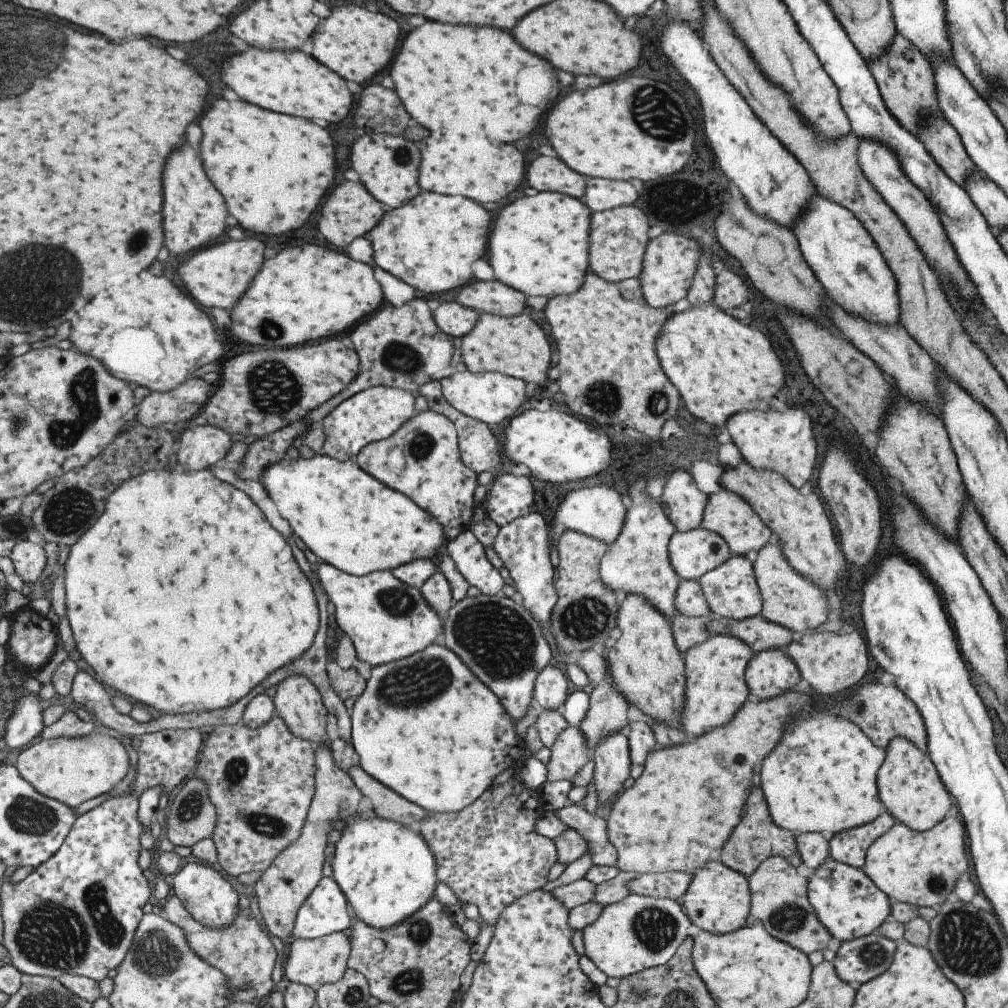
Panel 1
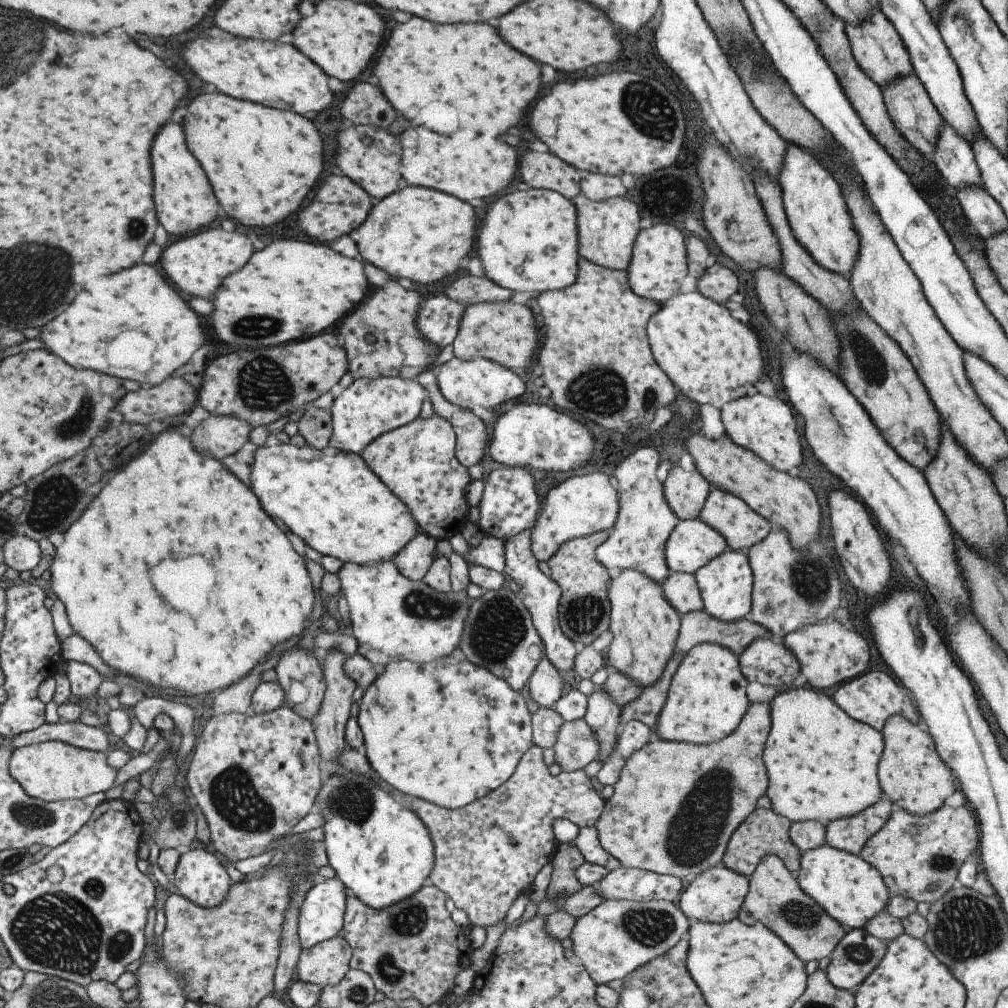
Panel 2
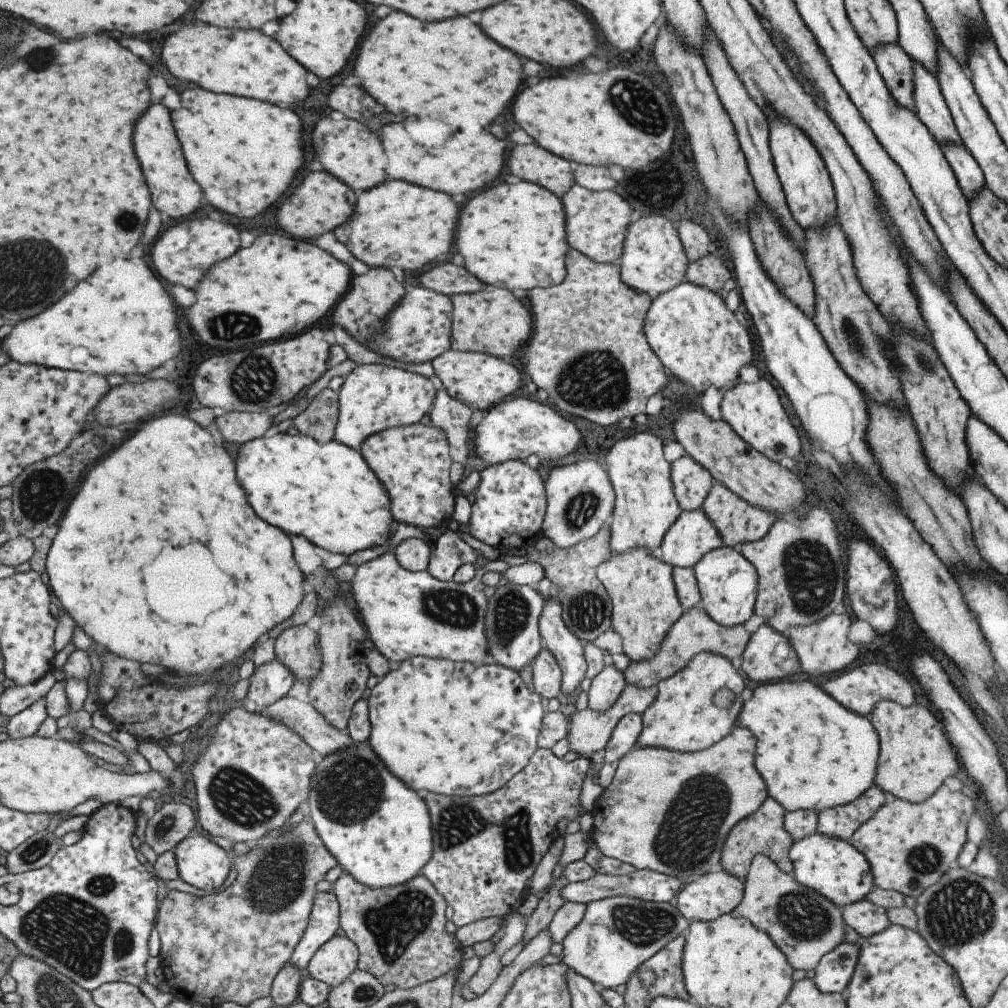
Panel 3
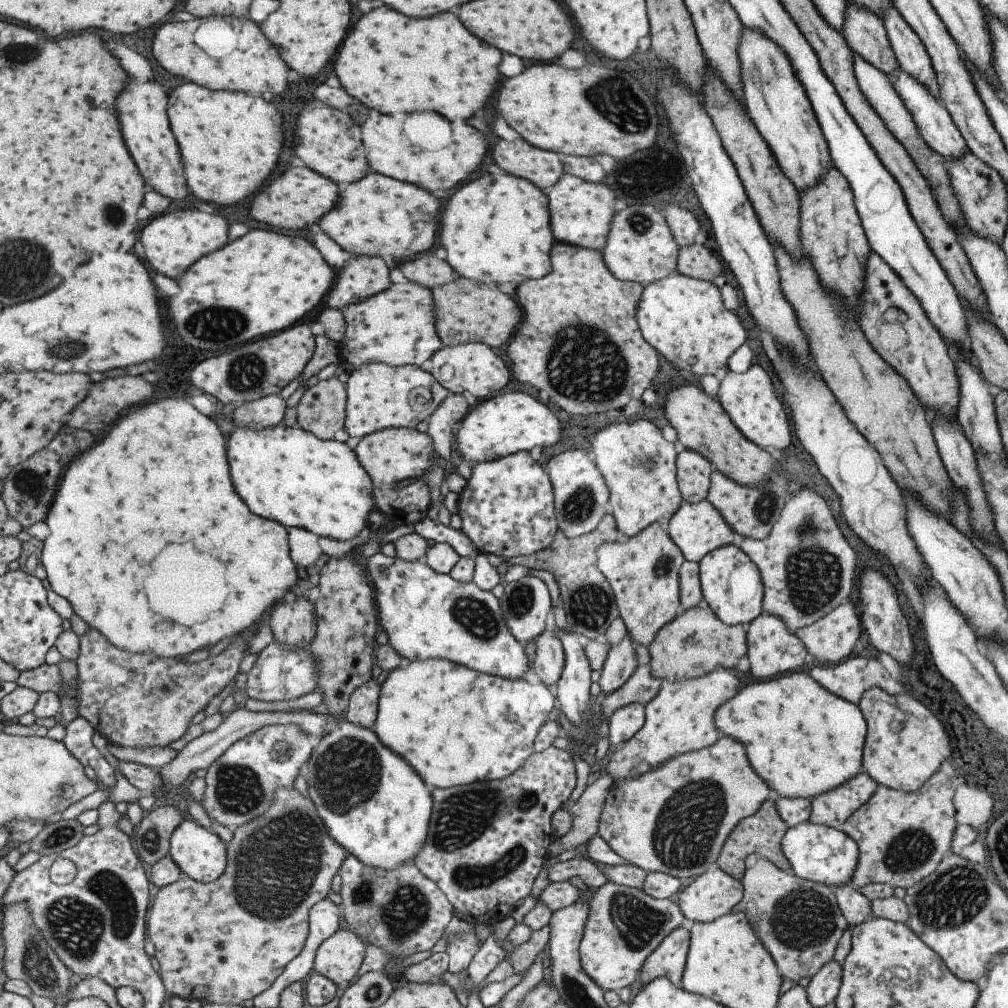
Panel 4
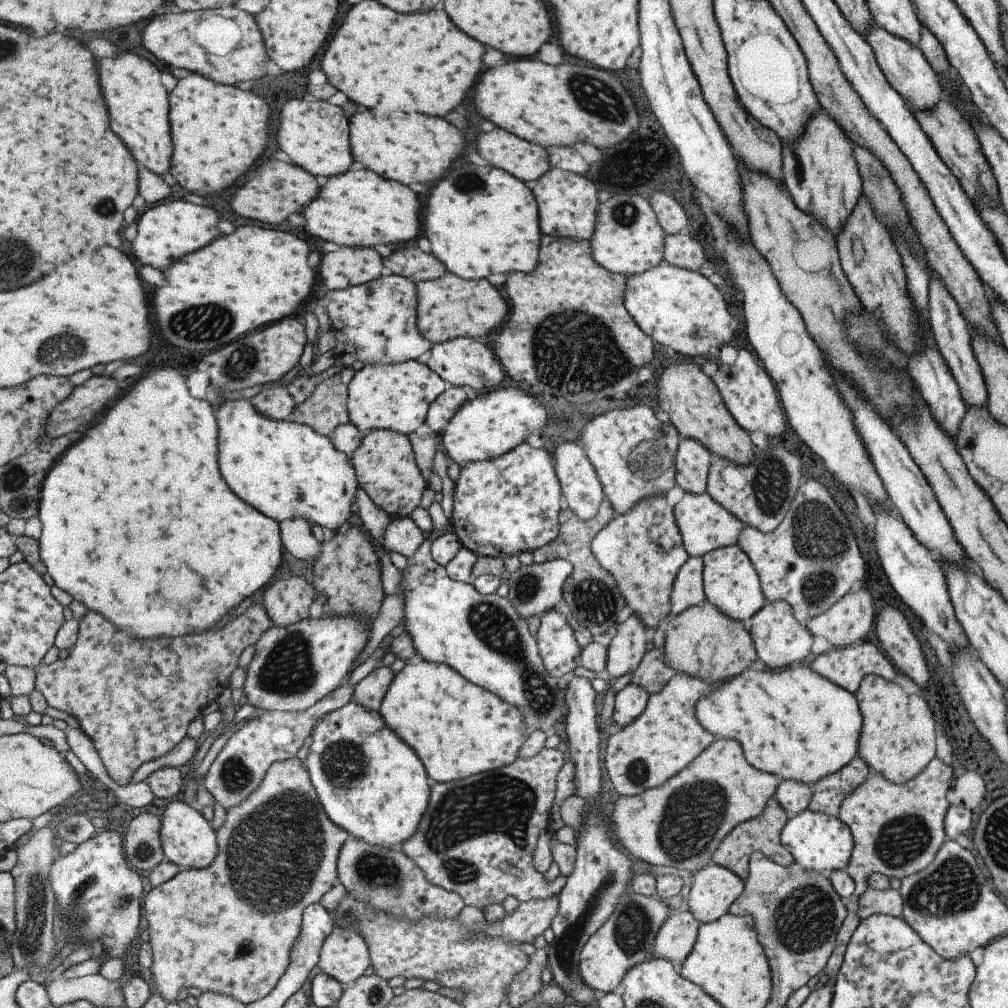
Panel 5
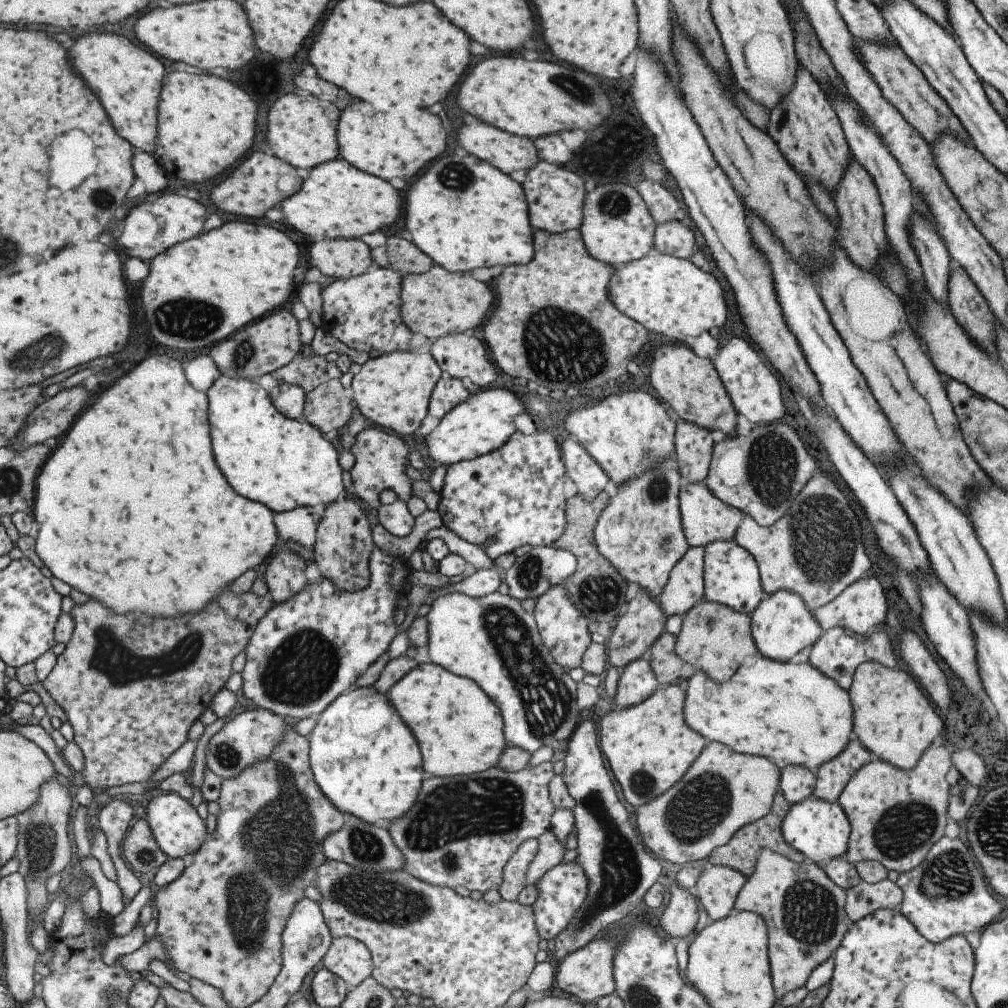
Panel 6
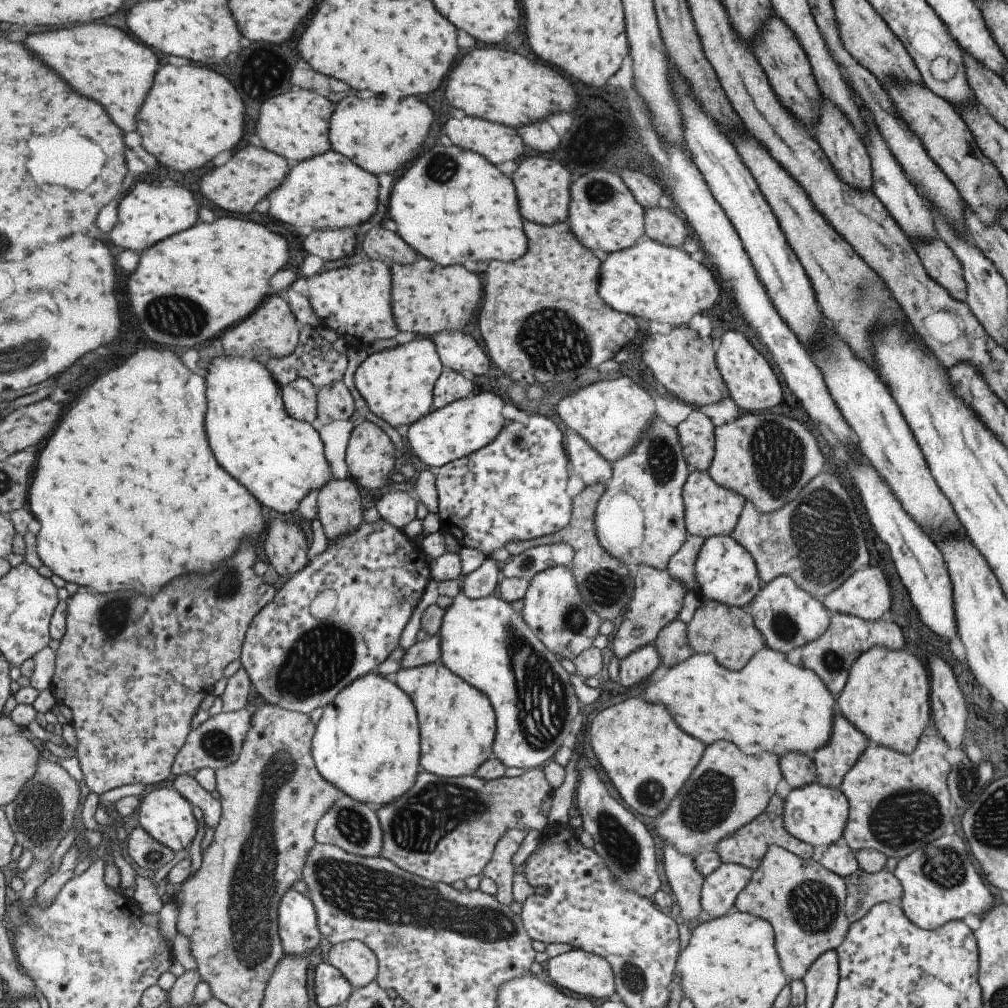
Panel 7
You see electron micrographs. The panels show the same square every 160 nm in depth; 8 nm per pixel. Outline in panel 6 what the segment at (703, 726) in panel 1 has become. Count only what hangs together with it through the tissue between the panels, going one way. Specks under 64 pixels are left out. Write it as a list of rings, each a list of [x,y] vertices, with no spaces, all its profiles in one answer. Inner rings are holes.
[[[679,684],[659,686],[639,704],[620,710],[611,706],[599,722],[599,745],[609,770],[621,787],[625,802],[633,808],[670,789],[704,749],[705,738],[685,724],[685,691]]]

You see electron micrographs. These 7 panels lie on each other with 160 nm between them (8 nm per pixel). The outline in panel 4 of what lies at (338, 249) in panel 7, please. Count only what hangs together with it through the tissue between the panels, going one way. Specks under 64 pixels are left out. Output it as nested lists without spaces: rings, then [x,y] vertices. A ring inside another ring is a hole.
[[[352,255],[348,265],[336,272],[334,283],[327,293],[327,306],[341,310],[354,303],[361,302],[374,294],[384,291],[391,282],[388,277],[389,269],[383,263],[381,257],[367,257],[365,255]]]

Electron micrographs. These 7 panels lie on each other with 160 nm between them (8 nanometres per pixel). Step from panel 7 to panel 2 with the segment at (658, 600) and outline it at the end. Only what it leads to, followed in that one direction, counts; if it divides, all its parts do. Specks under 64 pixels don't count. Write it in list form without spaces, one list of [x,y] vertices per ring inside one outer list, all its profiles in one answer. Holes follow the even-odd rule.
[[[595,686],[593,690],[593,693],[587,696],[587,710],[582,719],[593,731],[599,745],[595,760],[603,763],[616,745],[620,728],[620,708],[600,686]]]

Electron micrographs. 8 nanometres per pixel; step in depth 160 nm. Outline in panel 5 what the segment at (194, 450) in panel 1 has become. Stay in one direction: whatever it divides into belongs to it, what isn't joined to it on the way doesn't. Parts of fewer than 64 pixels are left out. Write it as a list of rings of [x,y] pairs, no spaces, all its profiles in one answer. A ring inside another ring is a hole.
[[[283,387],[261,390],[248,401],[257,414],[276,421],[284,421],[295,406],[291,395]]]

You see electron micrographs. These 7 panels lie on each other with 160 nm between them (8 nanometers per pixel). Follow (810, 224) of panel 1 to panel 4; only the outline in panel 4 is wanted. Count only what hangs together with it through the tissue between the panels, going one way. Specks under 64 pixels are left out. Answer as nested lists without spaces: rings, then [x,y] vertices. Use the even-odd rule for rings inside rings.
[[[742,26],[738,42],[743,102],[753,126],[761,138],[765,138],[779,170],[783,170],[785,178],[791,180],[797,192],[815,186],[832,166],[831,157],[813,109],[801,84],[793,76],[788,58],[774,42],[747,27]]]

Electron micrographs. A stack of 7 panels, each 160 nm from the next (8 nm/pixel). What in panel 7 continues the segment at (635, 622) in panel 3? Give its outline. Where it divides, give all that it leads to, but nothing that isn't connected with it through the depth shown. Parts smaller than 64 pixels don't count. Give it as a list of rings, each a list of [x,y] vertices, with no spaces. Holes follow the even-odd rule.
[[[655,417],[630,453],[616,460],[611,466],[611,478],[594,510],[594,533],[601,548],[625,566],[633,564],[633,566],[645,565],[657,570],[665,569],[668,560],[679,550],[687,536],[682,486],[688,474],[677,430],[669,426],[661,417]]]

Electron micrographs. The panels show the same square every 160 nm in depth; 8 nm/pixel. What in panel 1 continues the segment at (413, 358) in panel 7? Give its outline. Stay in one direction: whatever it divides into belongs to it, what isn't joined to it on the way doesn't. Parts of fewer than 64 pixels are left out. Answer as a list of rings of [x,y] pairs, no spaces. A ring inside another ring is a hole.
[[[378,386],[359,391],[342,400],[321,420],[315,421],[325,437],[321,447],[322,454],[339,462],[349,461],[366,444],[387,438],[412,417],[417,412],[413,407],[414,399],[407,391]]]

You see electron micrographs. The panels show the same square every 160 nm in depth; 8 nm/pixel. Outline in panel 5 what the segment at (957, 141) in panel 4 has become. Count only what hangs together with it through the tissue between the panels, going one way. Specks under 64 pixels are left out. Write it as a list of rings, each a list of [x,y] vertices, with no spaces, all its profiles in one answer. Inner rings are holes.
[[[870,21],[872,29],[866,34],[866,43],[872,48],[878,67],[885,80],[897,94],[902,96],[907,108],[913,111],[931,111],[942,99],[942,88],[921,51],[912,44],[885,32]]]

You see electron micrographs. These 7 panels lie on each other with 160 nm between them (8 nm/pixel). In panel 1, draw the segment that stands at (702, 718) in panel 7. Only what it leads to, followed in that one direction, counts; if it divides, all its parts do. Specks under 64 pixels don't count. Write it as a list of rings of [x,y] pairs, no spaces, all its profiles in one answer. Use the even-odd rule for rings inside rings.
[[[811,710],[811,714],[815,716],[805,720],[805,714],[799,711],[784,721],[784,728],[785,724],[789,728],[761,761],[758,787],[775,826],[794,834],[819,833],[828,841],[834,834],[870,823],[883,812],[884,806],[878,799],[876,772],[885,758],[885,751],[875,746],[856,724],[827,711],[817,714]]]

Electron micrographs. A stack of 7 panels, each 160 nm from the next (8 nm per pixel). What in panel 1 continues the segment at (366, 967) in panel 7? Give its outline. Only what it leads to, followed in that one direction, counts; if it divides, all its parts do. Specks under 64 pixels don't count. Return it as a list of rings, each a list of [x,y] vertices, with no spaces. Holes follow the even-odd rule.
[[[339,931],[311,940],[293,937],[293,942],[289,943],[288,948],[289,953],[283,964],[282,975],[289,983],[301,983],[316,991],[318,986],[337,982],[341,978],[350,955],[350,940],[343,931]]]

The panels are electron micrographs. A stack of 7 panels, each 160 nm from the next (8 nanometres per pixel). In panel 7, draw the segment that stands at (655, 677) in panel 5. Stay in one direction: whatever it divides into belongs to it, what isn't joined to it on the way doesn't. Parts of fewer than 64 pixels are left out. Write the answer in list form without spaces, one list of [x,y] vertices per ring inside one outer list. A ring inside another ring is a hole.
[[[673,619],[666,624],[651,644],[667,668],[685,660],[693,652],[686,643],[686,624]]]

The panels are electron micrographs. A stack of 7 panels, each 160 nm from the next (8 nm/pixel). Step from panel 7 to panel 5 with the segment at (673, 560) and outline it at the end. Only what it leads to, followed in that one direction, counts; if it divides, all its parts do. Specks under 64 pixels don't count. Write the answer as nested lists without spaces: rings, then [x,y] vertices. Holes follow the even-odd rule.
[[[688,557],[676,572],[670,592],[670,614],[667,619],[704,601],[702,557]]]

